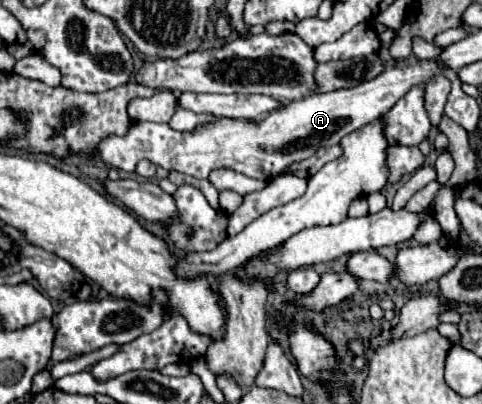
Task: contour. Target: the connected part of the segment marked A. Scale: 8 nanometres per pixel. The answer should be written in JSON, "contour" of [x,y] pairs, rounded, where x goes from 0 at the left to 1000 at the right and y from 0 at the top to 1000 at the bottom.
{"contour":[[[844,153],[828,168],[799,168],[782,193],[737,218],[649,233],[641,243],[600,252],[595,262],[579,267],[579,277],[562,277],[554,292],[533,302],[459,292],[454,307],[438,307],[438,332],[363,327],[351,317],[351,307],[313,307],[301,317],[301,302],[280,302],[263,337],[226,337],[214,347],[214,356],[205,356],[205,391],[259,426],[280,426],[288,396],[305,391],[351,426],[367,421],[400,441],[429,441],[446,416],[479,416],[517,441],[558,450],[587,431],[604,401],[633,396],[666,361],[699,356],[724,327],[790,292],[853,213],[882,208],[907,183],[915,183],[915,173],[902,153]]]}

